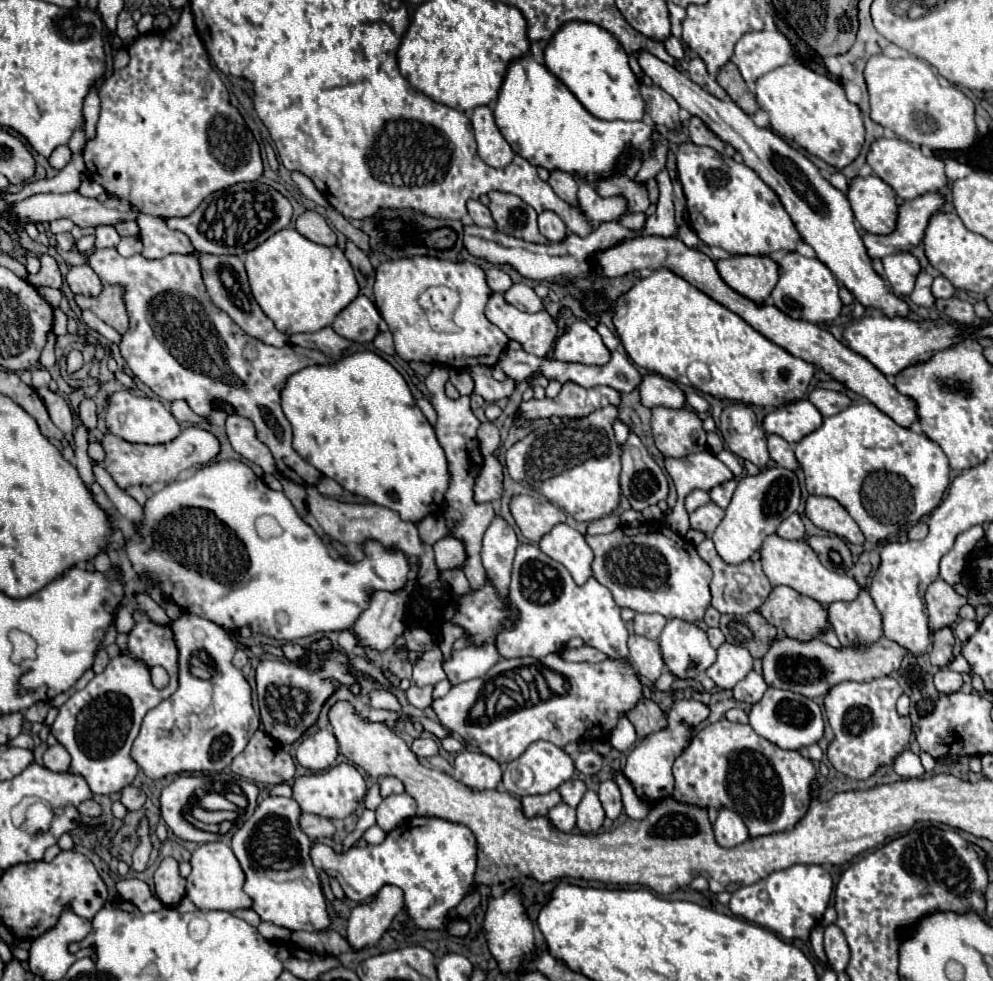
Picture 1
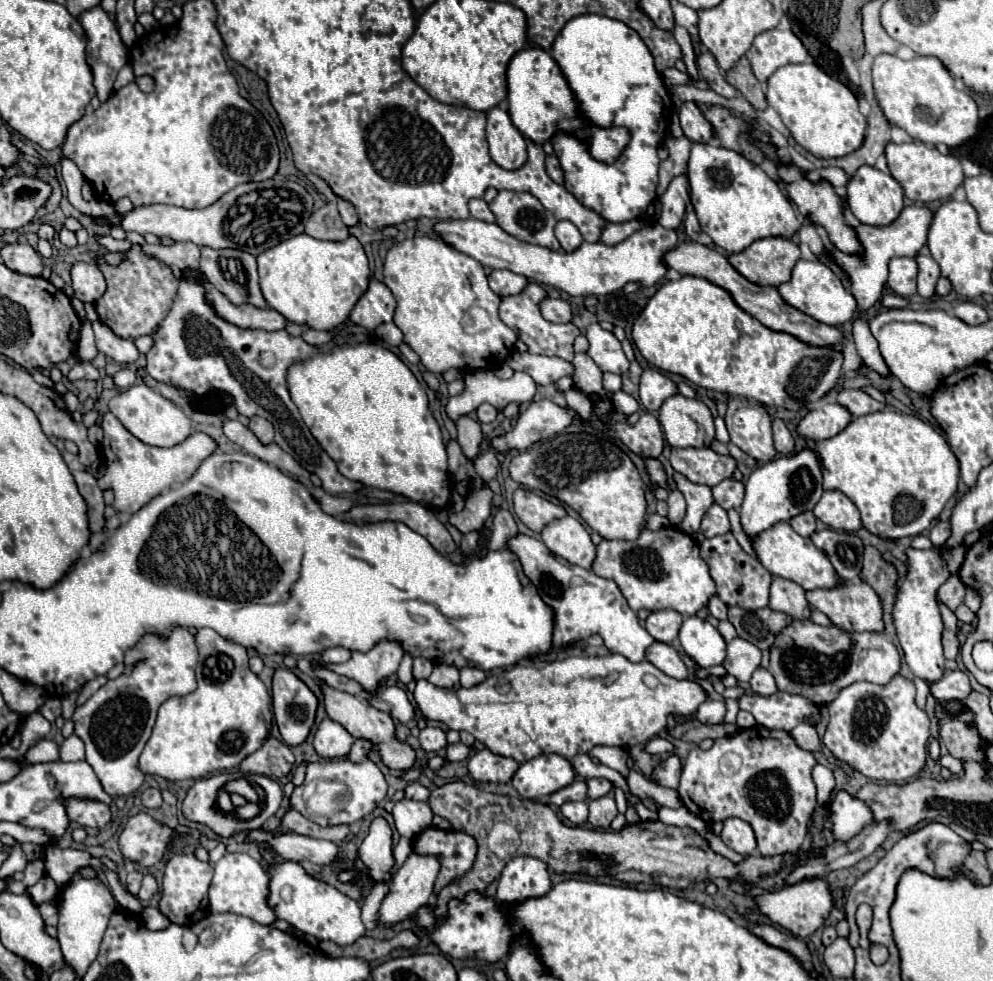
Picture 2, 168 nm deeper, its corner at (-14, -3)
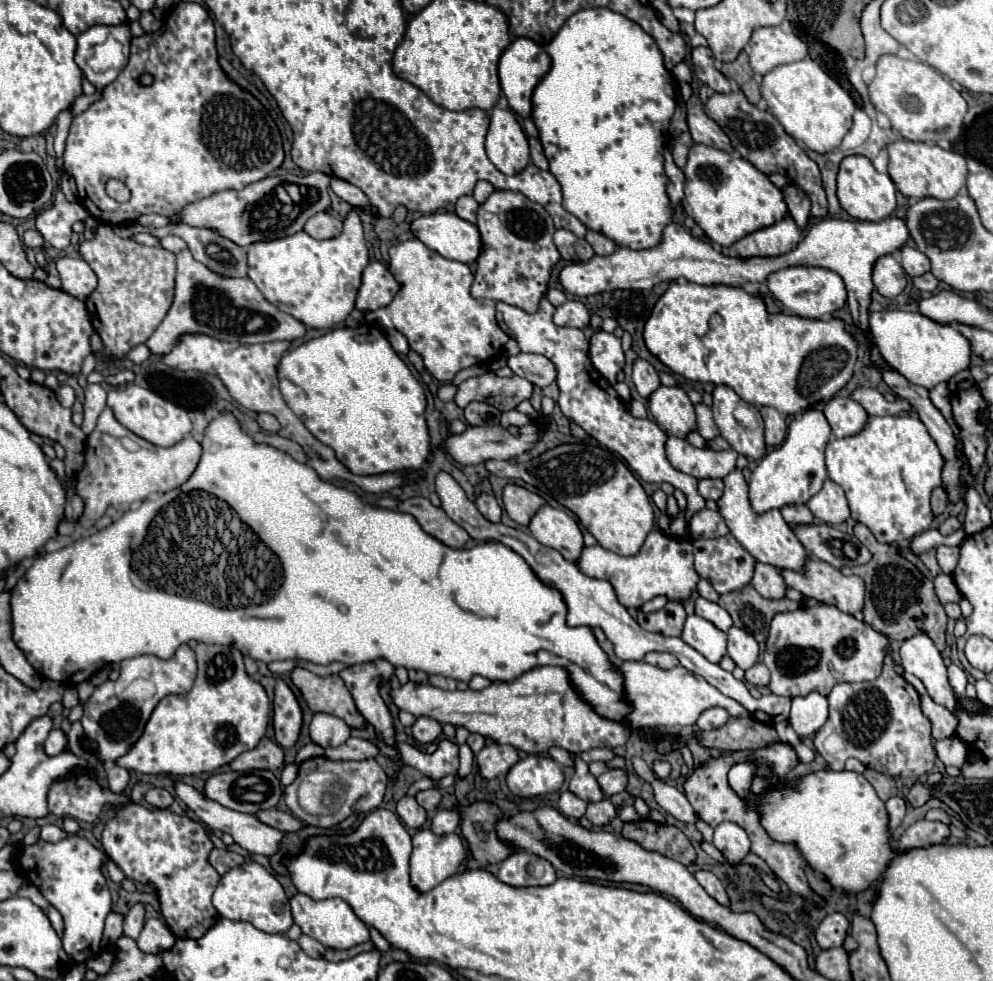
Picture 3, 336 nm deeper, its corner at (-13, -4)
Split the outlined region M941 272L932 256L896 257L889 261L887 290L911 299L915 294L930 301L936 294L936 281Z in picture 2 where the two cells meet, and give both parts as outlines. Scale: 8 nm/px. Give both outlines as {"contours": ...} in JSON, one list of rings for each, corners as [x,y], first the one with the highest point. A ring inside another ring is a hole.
{"contours":[[[[919,254],[914,258],[918,268],[918,273],[916,273],[917,293],[921,300],[924,301],[924,298],[926,298],[927,301],[930,301],[932,296],[936,294],[936,281],[941,276],[939,264],[933,260],[932,256],[928,255]]],[[[896,257],[889,261],[887,290],[911,299],[917,294],[916,261],[914,257]]]]}

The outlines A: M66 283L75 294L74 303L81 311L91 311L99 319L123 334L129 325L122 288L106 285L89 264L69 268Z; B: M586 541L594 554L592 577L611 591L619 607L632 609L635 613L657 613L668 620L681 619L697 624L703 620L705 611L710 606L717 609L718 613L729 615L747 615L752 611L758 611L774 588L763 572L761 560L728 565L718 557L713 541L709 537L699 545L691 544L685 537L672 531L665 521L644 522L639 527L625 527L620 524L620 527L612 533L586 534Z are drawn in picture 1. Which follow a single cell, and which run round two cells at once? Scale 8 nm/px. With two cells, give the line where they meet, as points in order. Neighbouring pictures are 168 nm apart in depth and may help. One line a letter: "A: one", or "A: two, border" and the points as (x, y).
A: two, border (104, 284), (101, 290), (94, 296), (85, 296), (80, 293), (75, 294)
B: two, border (696, 545), (696, 552), (712, 571), (709, 583), (711, 605)

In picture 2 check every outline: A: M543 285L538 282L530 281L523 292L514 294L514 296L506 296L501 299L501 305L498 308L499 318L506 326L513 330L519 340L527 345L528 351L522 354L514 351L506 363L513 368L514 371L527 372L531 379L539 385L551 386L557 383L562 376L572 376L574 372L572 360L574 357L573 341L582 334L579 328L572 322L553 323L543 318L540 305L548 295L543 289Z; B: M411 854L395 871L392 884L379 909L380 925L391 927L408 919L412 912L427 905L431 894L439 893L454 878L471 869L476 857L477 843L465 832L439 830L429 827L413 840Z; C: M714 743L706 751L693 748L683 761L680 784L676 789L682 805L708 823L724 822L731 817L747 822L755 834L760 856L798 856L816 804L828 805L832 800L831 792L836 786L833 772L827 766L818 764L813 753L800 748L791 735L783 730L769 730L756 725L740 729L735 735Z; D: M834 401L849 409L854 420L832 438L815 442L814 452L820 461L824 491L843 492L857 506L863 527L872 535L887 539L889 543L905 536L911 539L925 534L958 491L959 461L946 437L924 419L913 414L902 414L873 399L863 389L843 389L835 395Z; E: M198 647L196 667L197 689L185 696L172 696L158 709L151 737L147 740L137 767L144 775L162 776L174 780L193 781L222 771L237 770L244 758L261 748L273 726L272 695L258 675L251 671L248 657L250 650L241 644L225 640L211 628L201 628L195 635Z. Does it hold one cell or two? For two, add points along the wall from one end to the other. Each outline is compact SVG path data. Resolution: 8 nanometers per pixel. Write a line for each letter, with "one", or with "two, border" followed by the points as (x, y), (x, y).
A: two, border (528, 351), (549, 356), (556, 355), (571, 362)
B: two, border (412, 851), (431, 854), (437, 857), (440, 867), (433, 884), (434, 892)
C: two, border (817, 764), (811, 771), (812, 780), (815, 785), (815, 801), (817, 803)
D: two, border (889, 407), (871, 412), (854, 418)
E: one

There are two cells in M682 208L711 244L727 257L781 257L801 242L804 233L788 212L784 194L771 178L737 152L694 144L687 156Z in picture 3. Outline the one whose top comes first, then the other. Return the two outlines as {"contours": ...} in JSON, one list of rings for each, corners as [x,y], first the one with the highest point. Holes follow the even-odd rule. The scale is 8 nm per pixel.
{"contours":[[[[694,144],[682,172],[685,176],[682,208],[719,249],[728,248],[742,237],[770,227],[789,215],[780,188],[735,151]]],[[[786,215],[782,221],[764,227],[736,241],[734,245],[723,248],[727,257],[751,259],[753,257],[781,257],[801,242],[804,233],[796,226],[792,216]]]]}

